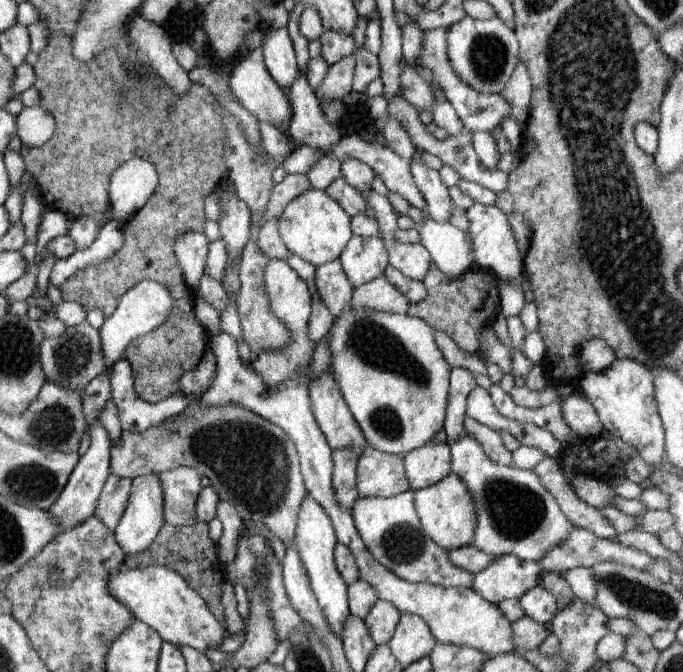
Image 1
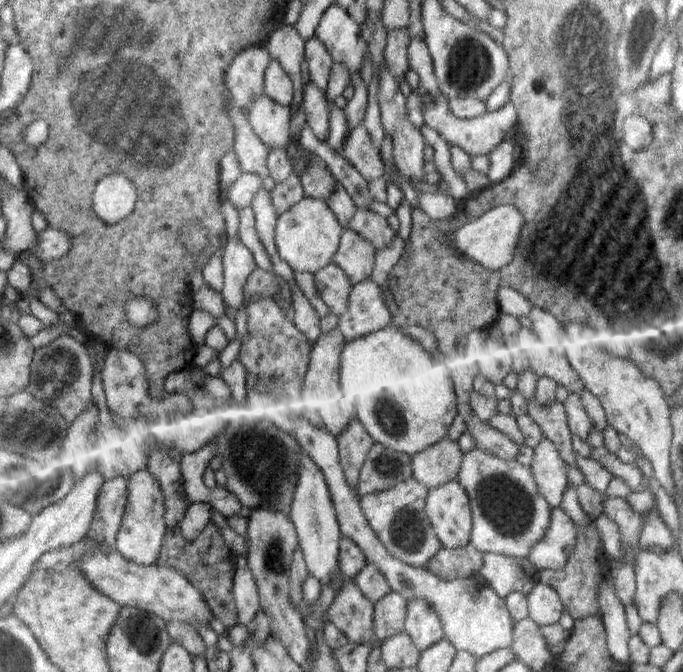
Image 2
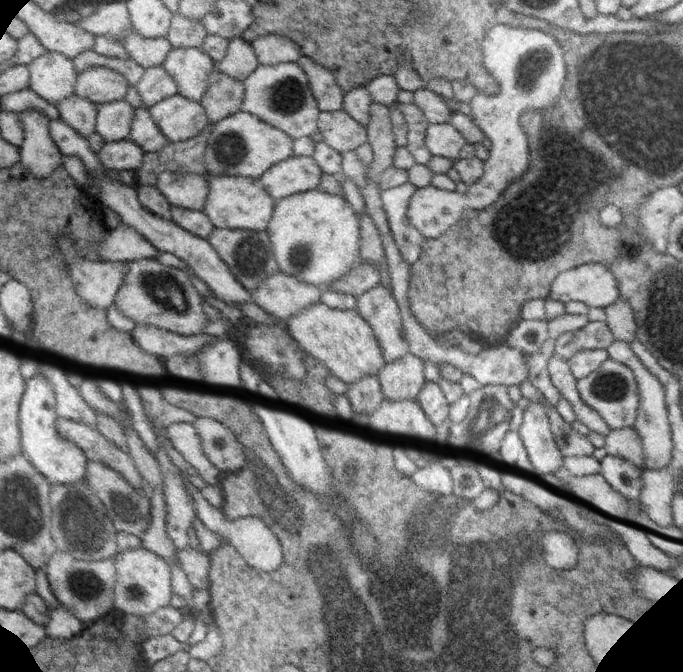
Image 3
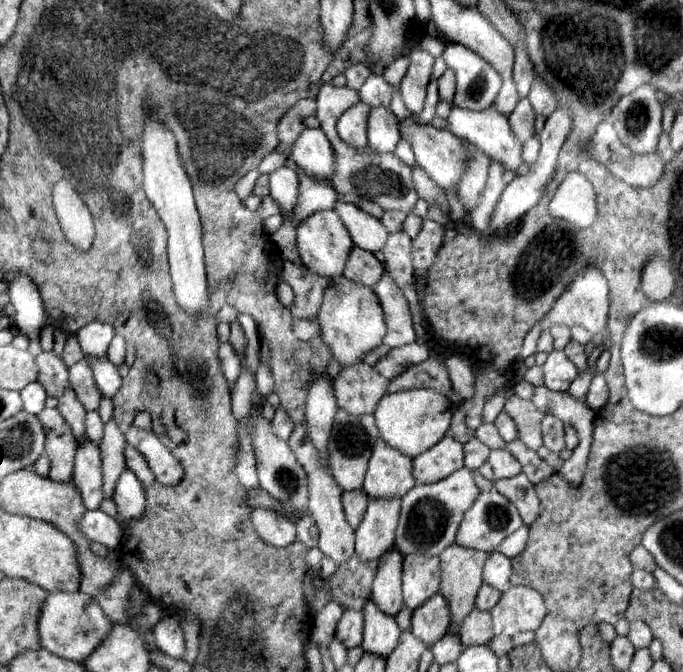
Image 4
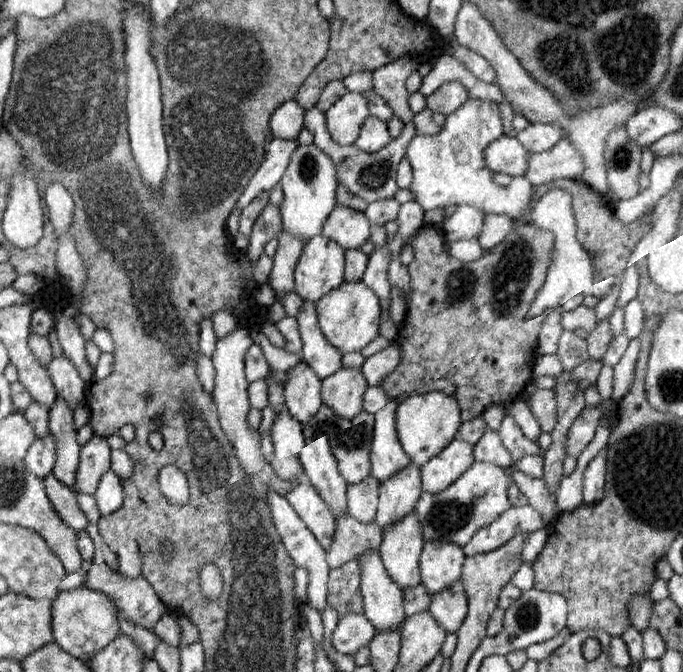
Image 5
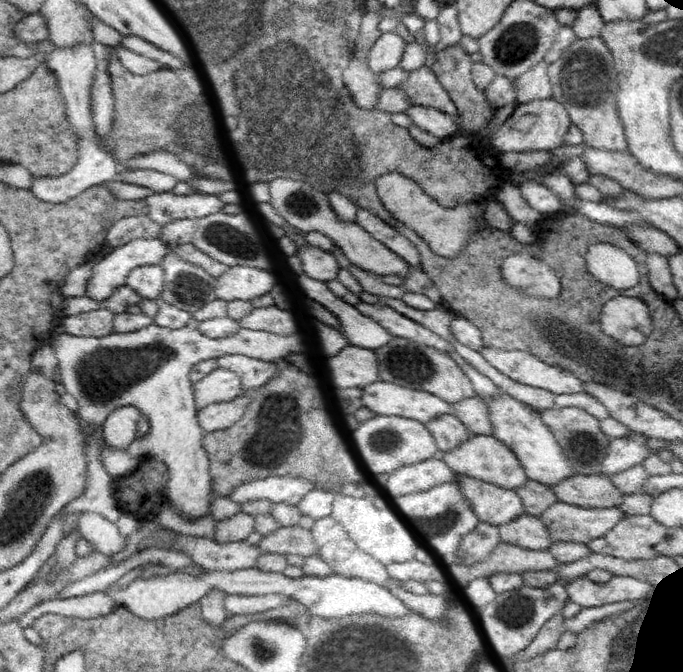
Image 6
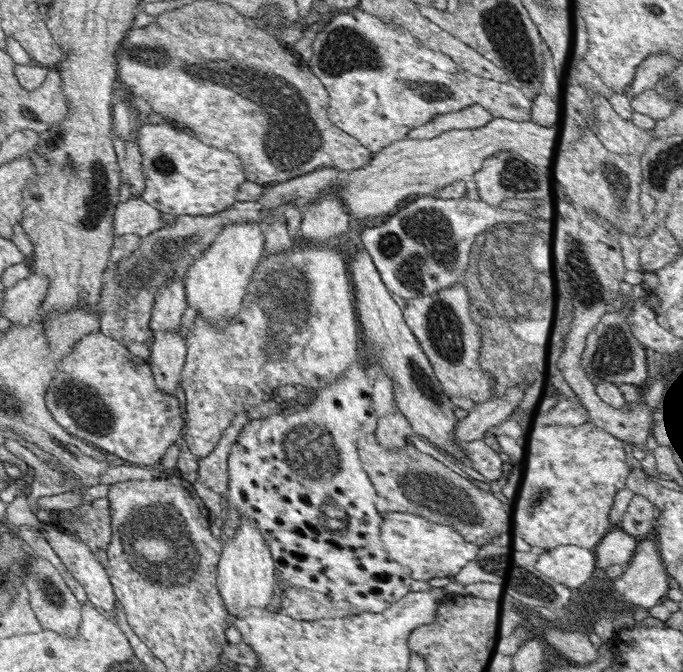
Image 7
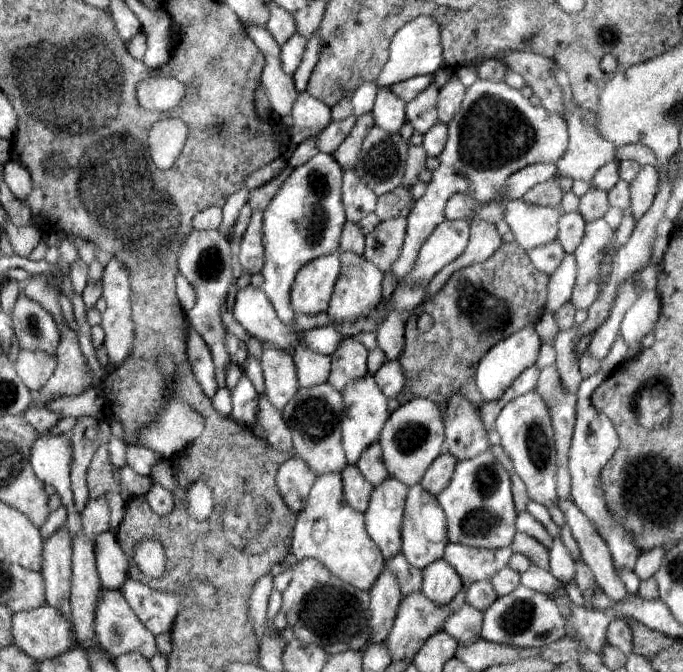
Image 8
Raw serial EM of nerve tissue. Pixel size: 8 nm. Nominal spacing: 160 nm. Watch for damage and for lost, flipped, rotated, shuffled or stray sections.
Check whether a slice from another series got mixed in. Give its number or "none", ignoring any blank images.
7

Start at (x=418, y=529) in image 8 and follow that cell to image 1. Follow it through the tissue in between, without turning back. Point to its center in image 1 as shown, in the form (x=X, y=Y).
(x=412, y=641)

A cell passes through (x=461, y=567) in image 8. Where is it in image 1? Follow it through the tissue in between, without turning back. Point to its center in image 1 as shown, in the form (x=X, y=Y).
(x=517, y=516)

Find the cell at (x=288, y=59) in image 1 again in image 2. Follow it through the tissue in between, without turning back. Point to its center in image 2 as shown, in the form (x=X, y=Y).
(x=278, y=85)

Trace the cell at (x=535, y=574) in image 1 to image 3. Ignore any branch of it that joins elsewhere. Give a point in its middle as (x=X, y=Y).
(x=239, y=60)

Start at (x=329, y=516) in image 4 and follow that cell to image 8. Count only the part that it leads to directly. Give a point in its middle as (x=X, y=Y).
(x=281, y=385)

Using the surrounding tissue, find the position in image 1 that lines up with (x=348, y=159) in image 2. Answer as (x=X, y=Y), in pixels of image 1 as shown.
(x=354, y=158)

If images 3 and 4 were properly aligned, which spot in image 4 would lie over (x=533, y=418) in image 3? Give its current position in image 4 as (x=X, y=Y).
(x=411, y=141)

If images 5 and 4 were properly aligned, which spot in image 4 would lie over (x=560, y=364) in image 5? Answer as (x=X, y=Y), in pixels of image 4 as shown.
(x=546, y=377)

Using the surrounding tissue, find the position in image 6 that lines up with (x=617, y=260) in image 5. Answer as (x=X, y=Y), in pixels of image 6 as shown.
(x=159, y=558)

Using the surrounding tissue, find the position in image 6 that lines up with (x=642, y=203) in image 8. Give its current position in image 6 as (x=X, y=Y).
(x=109, y=548)

